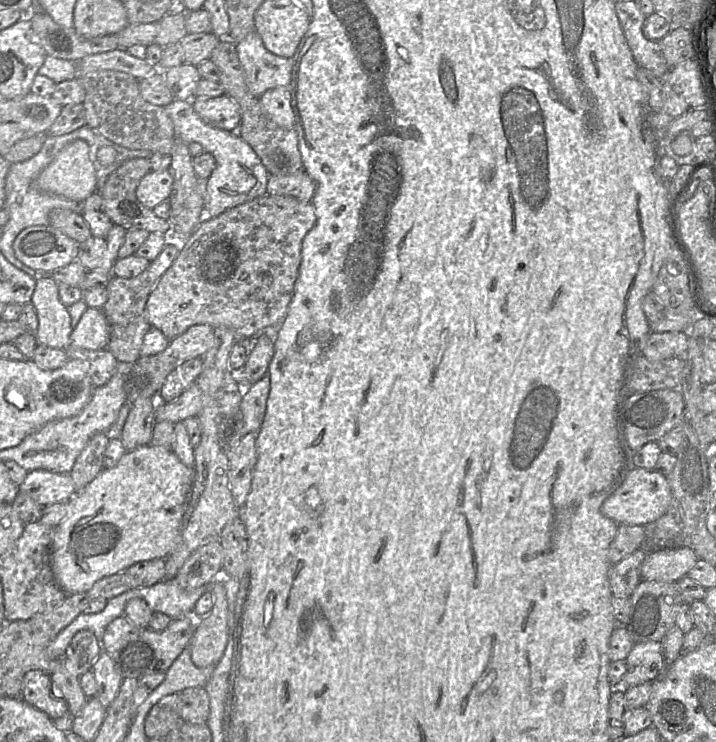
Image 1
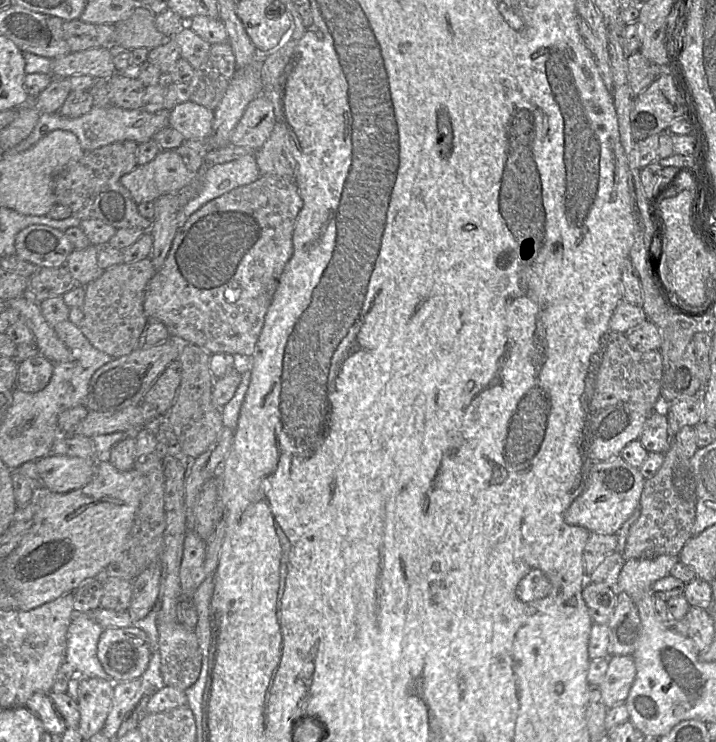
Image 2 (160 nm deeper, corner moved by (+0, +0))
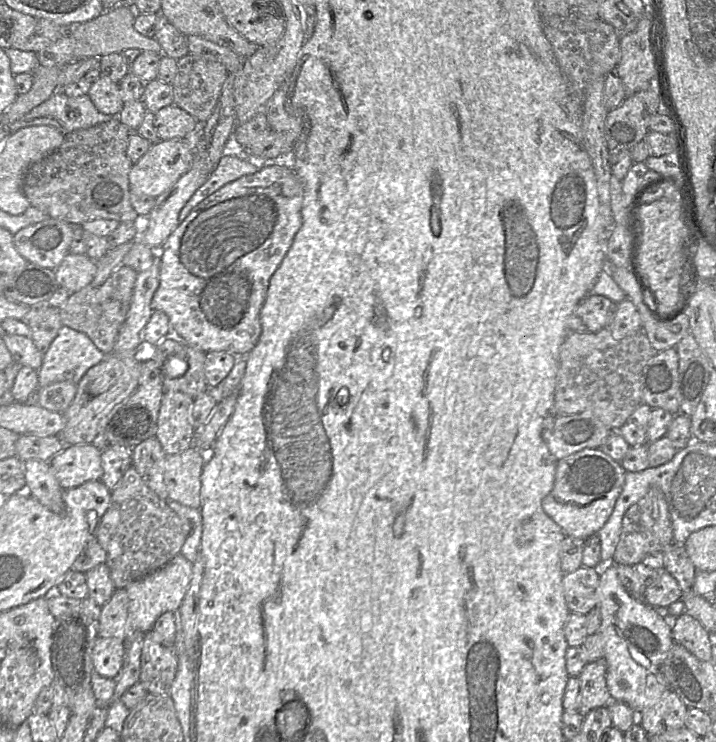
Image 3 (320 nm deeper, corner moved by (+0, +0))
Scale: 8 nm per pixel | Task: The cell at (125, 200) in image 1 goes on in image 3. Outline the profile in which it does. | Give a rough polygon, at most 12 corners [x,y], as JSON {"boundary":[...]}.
{"boundary":[[117,116],[64,135],[26,170],[46,216],[134,222]]}

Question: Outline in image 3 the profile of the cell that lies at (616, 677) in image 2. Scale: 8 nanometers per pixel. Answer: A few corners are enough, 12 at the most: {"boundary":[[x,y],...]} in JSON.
{"boundary":[[603,659],[578,676],[579,708],[585,716],[613,699]]}

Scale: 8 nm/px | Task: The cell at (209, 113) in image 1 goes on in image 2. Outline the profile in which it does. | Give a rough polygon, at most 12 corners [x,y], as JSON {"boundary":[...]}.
{"boundary":[[191,101],[169,111],[186,141],[207,140],[214,111]]}

